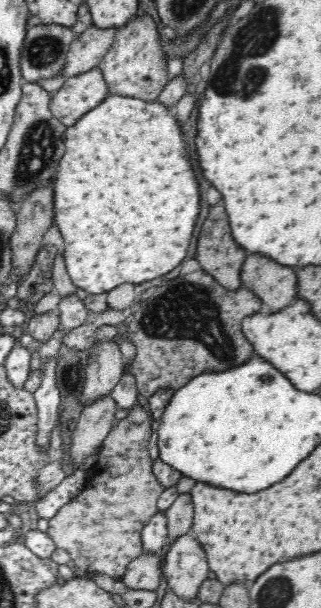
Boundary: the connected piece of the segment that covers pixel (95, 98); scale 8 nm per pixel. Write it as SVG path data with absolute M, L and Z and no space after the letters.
M99 68L75 75L51 96L50 111L67 128L108 97L108 88Z

